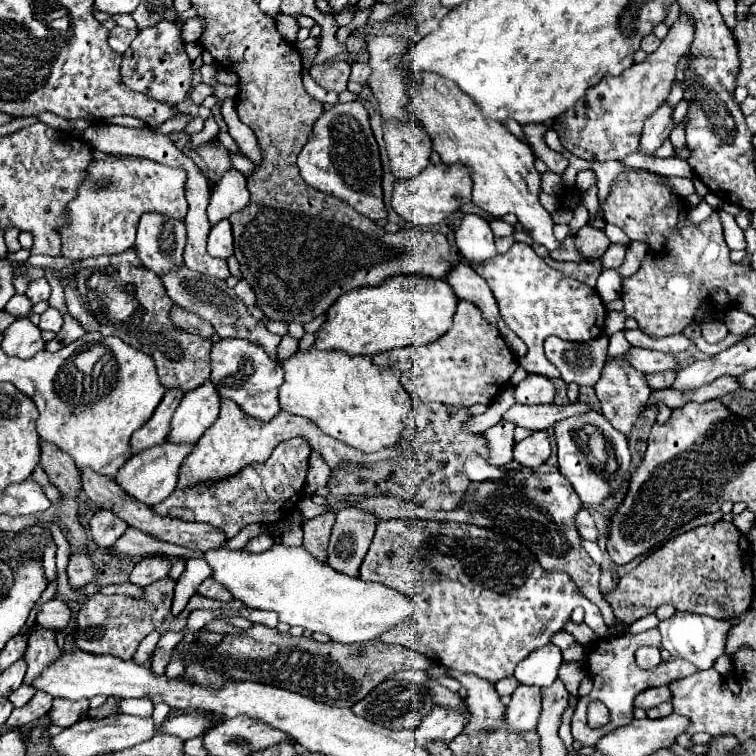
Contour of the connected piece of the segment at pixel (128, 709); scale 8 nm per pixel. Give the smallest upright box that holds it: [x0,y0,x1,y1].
[118,698,154,718]

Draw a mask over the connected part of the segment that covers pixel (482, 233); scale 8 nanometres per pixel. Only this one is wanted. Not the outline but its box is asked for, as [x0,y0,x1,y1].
[456,214,496,262]

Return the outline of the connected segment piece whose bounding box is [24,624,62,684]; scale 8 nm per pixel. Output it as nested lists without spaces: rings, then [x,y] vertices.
[[[34,626],[28,636],[28,650],[24,660],[28,664],[28,672],[24,684],[32,684],[32,680],[60,656],[60,648],[56,646],[56,630],[48,630],[44,626]]]

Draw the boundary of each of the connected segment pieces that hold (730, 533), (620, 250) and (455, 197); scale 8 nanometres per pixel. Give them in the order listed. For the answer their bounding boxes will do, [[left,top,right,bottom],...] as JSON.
[[606,520,752,624],[598,244,626,270],[392,164,472,226]]

